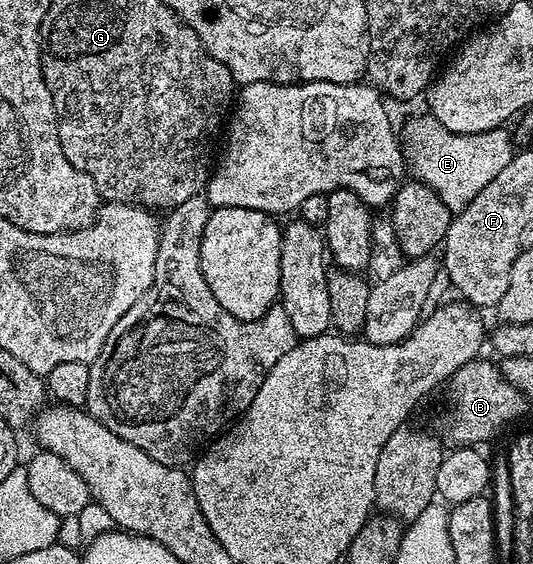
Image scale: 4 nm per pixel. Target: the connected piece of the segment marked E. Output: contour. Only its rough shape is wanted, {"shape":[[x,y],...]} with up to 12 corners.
{"shape":[[407,122],[405,167],[457,214],[516,155],[505,127]]}

